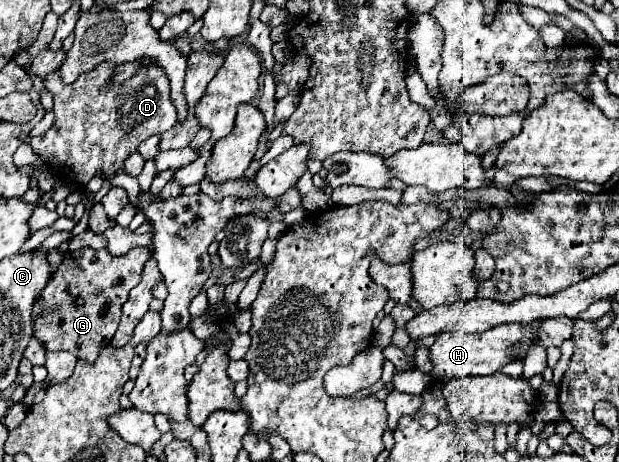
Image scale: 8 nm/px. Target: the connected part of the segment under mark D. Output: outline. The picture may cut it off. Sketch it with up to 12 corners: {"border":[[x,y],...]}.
{"border":[[162,67],[44,79],[54,123],[30,145],[86,185],[176,125]]}

